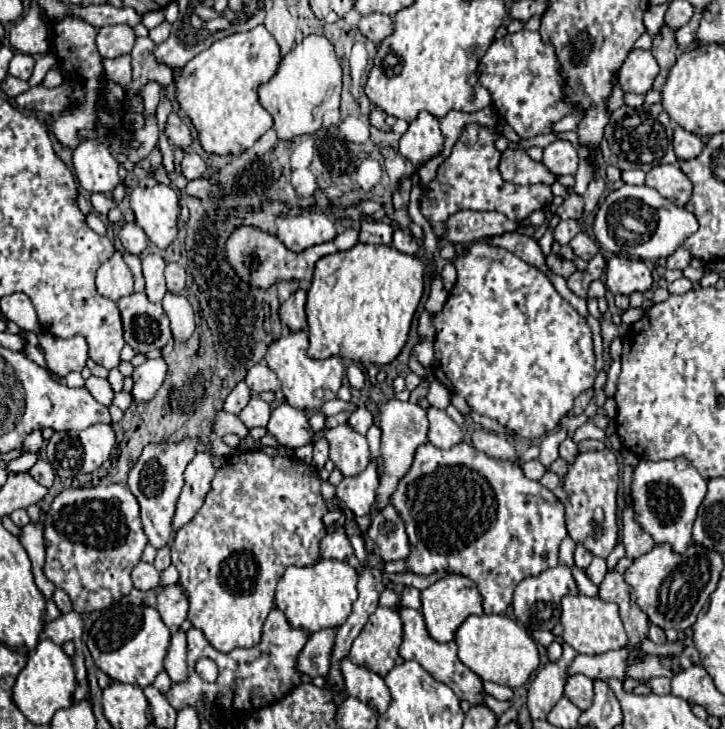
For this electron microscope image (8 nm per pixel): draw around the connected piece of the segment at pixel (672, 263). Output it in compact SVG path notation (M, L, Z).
M677 248L665 262L665 268L667 270L683 270L689 266L689 260L691 260L691 254L685 250L685 248Z

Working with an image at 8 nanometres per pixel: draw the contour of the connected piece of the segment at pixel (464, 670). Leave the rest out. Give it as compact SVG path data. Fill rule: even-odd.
M397 608L399 614L401 614L401 620L403 620L403 644L399 648L399 654L403 660L415 660L419 662L435 680L447 684L455 696L459 700L467 700L469 704L473 706L479 706L479 704L485 704L485 688L483 688L483 680L473 672L469 670L459 658L457 658L457 644L455 642L447 642L447 644L441 644L441 642L435 642L427 628L425 628L425 620L423 620L423 614L419 610L411 610L411 608Z

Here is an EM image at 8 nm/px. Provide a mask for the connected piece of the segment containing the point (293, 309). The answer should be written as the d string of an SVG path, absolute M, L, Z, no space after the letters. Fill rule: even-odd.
M297 290L295 294L291 294L289 300L285 300L281 304L279 316L289 326L289 330L307 330L305 302L307 302L307 292L305 290Z

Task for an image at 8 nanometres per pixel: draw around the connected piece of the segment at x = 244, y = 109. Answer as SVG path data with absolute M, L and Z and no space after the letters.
M257 26L217 40L181 70L177 102L197 128L205 152L241 154L273 126L271 114L257 100L257 86L273 76L279 60L279 44L265 26Z

